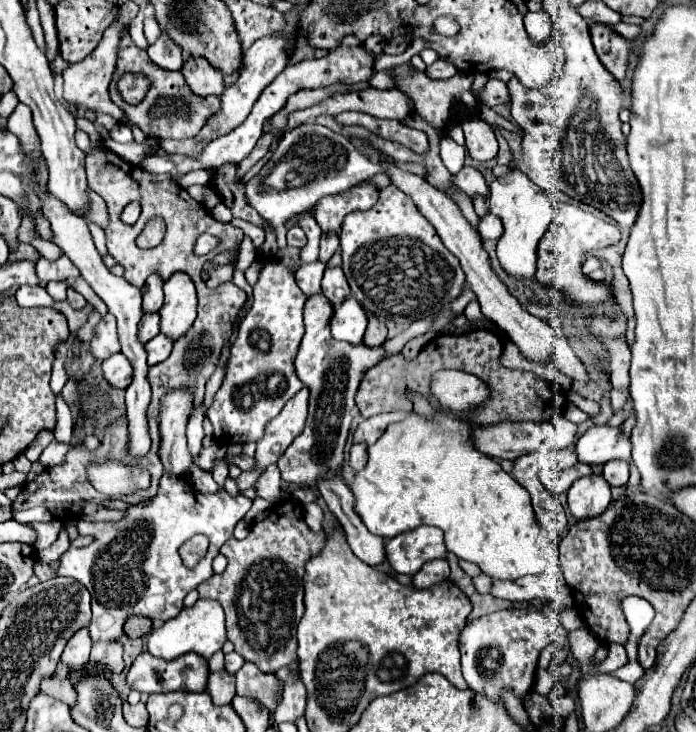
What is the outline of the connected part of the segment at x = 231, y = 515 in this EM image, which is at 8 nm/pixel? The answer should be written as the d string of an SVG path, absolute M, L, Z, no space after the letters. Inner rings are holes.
M176 388L168 394L164 394L160 400L160 450L158 450L158 454L164 464L164 476L160 480L160 492L156 494L156 498L152 498L144 506L128 506L124 518L118 522L80 520L78 522L80 534L94 536L94 542L84 548L68 548L60 556L56 570L52 570L42 560L34 562L34 572L40 580L50 580L56 576L70 576L88 588L88 592L92 594L92 622L88 626L92 640L124 640L126 634L124 634L122 626L130 614L142 614L151 620L159 619L163 622L176 618L180 614L180 610L184 608L184 604L182 604L184 596L192 588L196 588L202 580L208 580L214 574L212 572L214 556L218 556L222 544L232 538L234 526L244 518L244 514L252 506L252 500L244 498L242 494L230 496L224 488L220 488L216 494L200 494L196 488L192 490L192 484L186 478L186 472L192 466L192 454L188 452L188 444L186 444L186 424L192 414L192 408L194 408L192 388ZM194 534L208 536L210 548L208 548L206 556L194 568L188 568L188 566L184 566L184 562L178 554L178 548Z

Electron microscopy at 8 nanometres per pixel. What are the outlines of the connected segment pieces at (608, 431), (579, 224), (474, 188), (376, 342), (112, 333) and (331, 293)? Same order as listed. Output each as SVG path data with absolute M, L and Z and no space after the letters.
M598 424L588 428L576 442L576 454L584 464L606 464L608 460L628 460L630 462L630 440L622 426L614 428L608 424Z
M558 204L556 216L552 224L548 226L546 234L540 240L538 246L538 272L536 280L540 284L552 284L558 290L562 290L566 296L574 298L580 304L598 304L604 302L610 294L604 286L604 282L590 280L582 274L582 262L588 252L594 252L598 248L608 246L608 242L620 242L620 230L618 226L580 210L574 204Z
M464 166L458 174L454 174L452 184L464 194L468 194L470 200L473 200L476 195L485 195L486 198L489 196L489 187L484 176L470 166Z
M370 314L368 316L368 328L364 334L364 344L366 346L380 346L384 342L386 342L386 324Z
M110 314L102 316L94 334L96 334L96 338L90 342L90 352L96 360L104 360L104 358L120 352L120 340L118 340L118 334L116 334L114 316L110 316Z
M326 268L324 270L322 294L330 300L330 304L334 308L338 308L350 296L350 286L346 284L346 276L344 276L342 268Z

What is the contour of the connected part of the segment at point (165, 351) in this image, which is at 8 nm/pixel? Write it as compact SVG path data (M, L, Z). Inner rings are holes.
M158 334L154 340L150 340L146 344L146 354L148 354L148 366L154 366L154 364L160 364L164 362L172 352L172 344L170 340L166 340L166 336Z

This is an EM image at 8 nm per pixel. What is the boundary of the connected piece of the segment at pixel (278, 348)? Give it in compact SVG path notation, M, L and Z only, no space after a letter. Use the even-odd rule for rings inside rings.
M276 256L262 258L262 270L258 282L254 286L254 304L248 316L242 320L238 338L232 344L232 354L228 360L226 376L220 390L214 394L214 402L208 408L208 418L214 426L214 440L222 446L226 444L246 444L258 442L262 438L264 426L280 414L284 404L304 388L294 372L294 356L298 352L300 340L304 336L304 322L302 322L302 306L306 296L300 292L294 270L282 264ZM258 332L266 332L272 340L272 348L268 352L258 350L250 338ZM280 372L284 376L282 386L274 398L256 398L256 382L266 380L270 374Z

